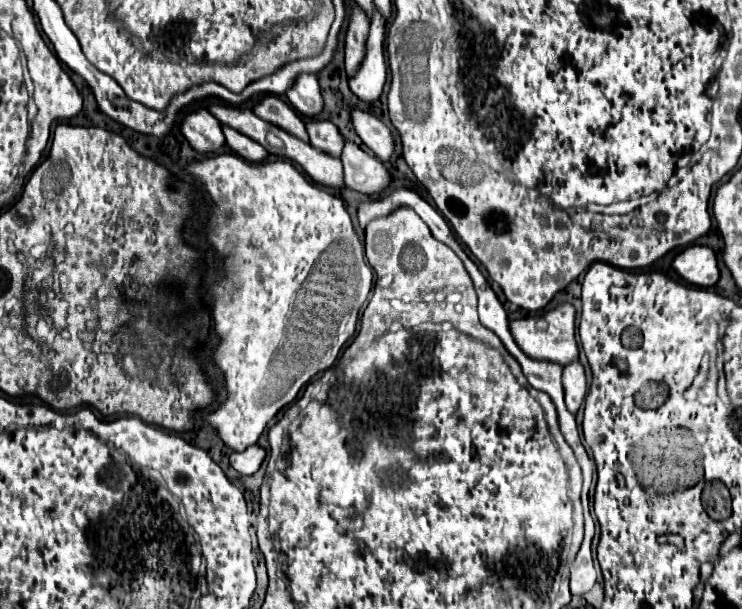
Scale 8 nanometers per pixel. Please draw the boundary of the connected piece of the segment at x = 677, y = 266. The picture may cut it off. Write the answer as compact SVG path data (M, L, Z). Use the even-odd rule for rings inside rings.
M690 245L680 251L672 261L672 269L686 283L696 287L712 287L720 277L714 251L702 245Z

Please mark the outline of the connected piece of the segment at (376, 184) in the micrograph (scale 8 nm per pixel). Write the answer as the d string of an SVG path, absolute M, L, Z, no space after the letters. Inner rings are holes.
M348 139L344 141L344 151L340 159L344 163L344 183L354 191L374 195L380 193L390 181L384 165Z

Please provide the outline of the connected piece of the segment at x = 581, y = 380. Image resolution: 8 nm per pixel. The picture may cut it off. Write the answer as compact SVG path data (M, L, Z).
M578 359L564 367L562 385L564 385L564 397L566 397L568 411L576 413L586 395L586 375L584 375L584 367L580 365Z

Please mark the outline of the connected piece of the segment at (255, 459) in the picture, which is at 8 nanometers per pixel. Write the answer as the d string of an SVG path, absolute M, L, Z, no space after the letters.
M250 445L242 453L232 453L230 455L230 465L240 473L240 475L252 475L258 471L260 463L264 461L264 449L258 445Z

